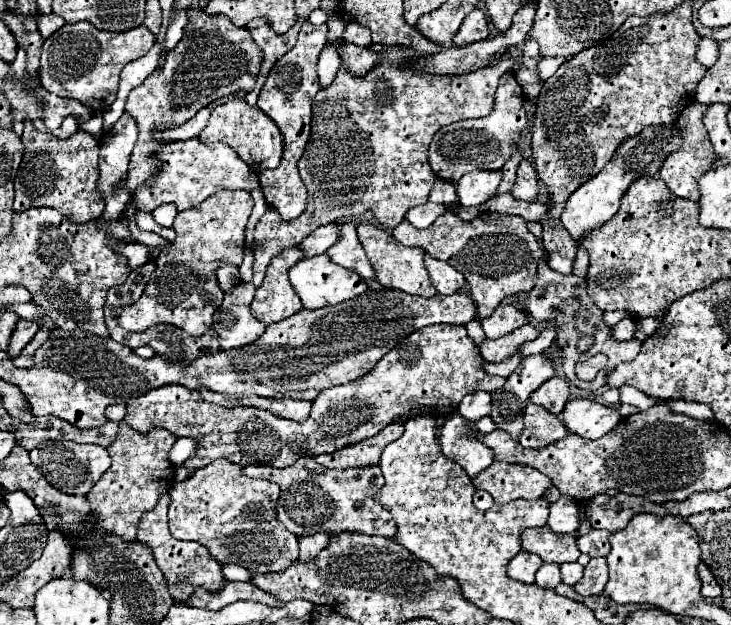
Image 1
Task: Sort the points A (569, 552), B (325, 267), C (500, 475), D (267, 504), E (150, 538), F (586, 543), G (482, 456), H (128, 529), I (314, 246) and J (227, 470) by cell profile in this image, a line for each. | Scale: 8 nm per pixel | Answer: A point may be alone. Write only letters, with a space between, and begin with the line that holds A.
A
B
C
D J
E
F
G
H
I

